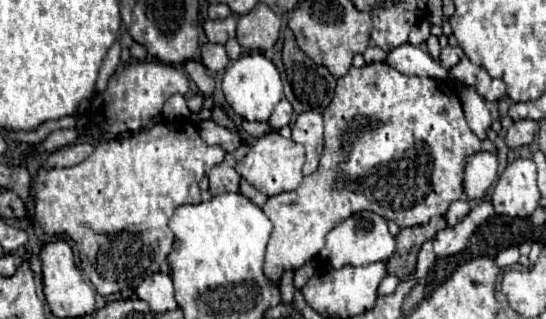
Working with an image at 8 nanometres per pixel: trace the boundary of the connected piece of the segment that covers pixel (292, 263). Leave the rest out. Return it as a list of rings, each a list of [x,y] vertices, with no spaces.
[[[373,62],[373,64],[365,64],[361,68],[351,68],[345,76],[341,76],[337,80],[337,86],[335,86],[335,96],[331,100],[331,104],[323,110],[323,118],[325,118],[325,148],[321,152],[321,160],[319,160],[319,168],[311,174],[311,176],[305,176],[301,186],[293,192],[281,192],[277,196],[271,196],[265,206],[261,208],[265,212],[265,216],[273,222],[273,234],[271,234],[271,240],[269,240],[269,246],[267,246],[267,256],[265,256],[265,276],[269,278],[269,282],[273,284],[279,284],[281,280],[281,274],[285,274],[285,270],[289,272],[295,272],[297,268],[301,268],[307,260],[315,258],[323,244],[325,244],[325,236],[327,232],[331,232],[341,220],[349,218],[351,214],[355,212],[361,212],[361,210],[371,210],[371,212],[377,212],[389,220],[395,220],[401,228],[405,226],[417,226],[417,224],[425,224],[429,222],[431,216],[443,216],[449,208],[451,202],[459,200],[461,194],[463,194],[463,168],[465,168],[465,158],[473,152],[479,152],[481,150],[481,142],[479,138],[469,130],[467,122],[465,122],[465,114],[463,114],[463,108],[461,108],[461,102],[459,102],[459,96],[455,92],[453,86],[449,86],[447,82],[443,80],[433,80],[433,78],[419,78],[419,76],[405,76],[401,72],[397,72],[395,68],[391,68],[387,62]]]

